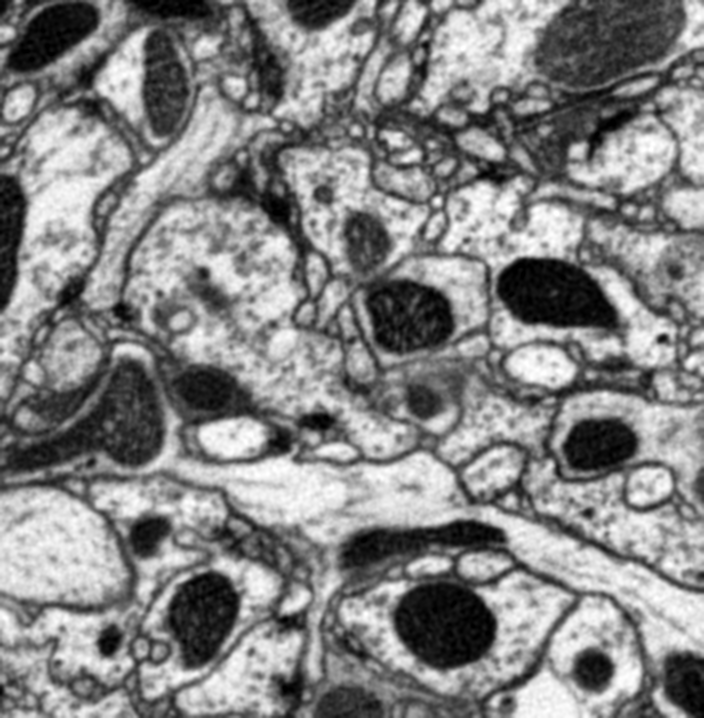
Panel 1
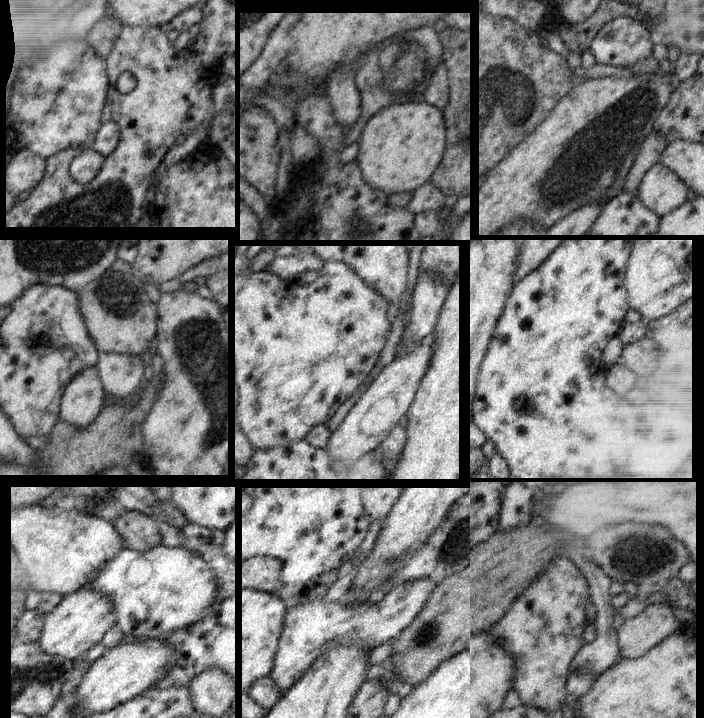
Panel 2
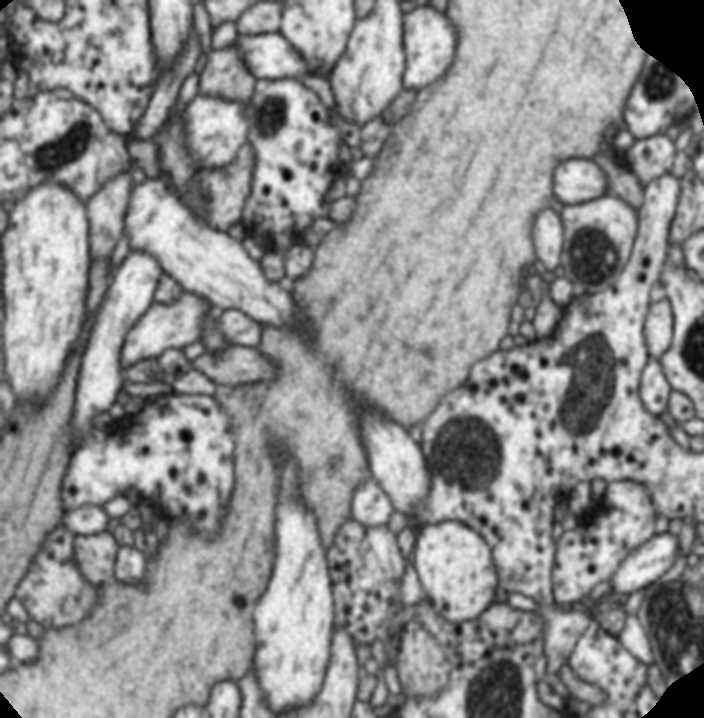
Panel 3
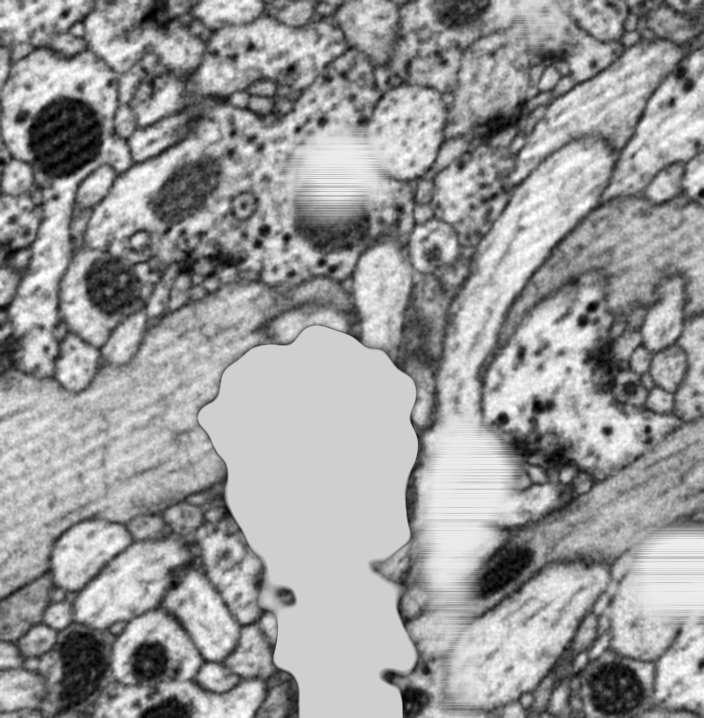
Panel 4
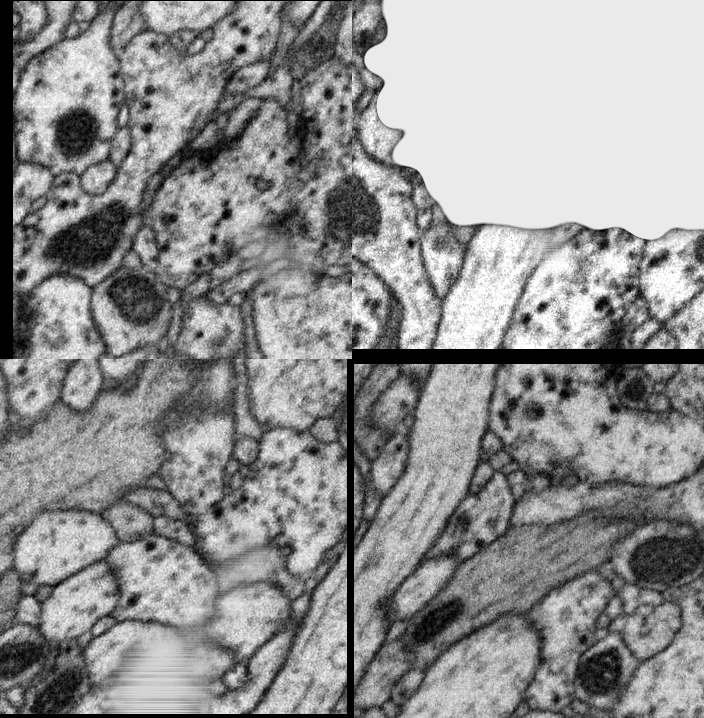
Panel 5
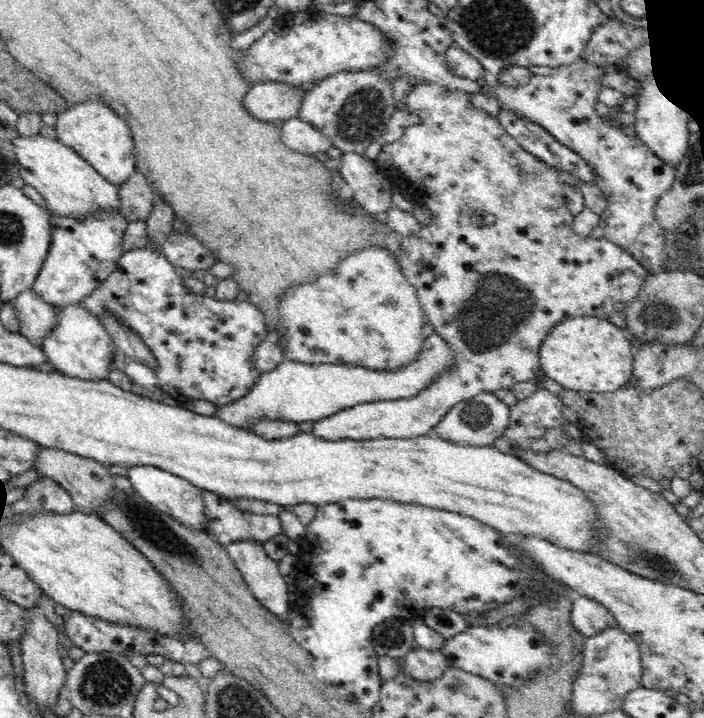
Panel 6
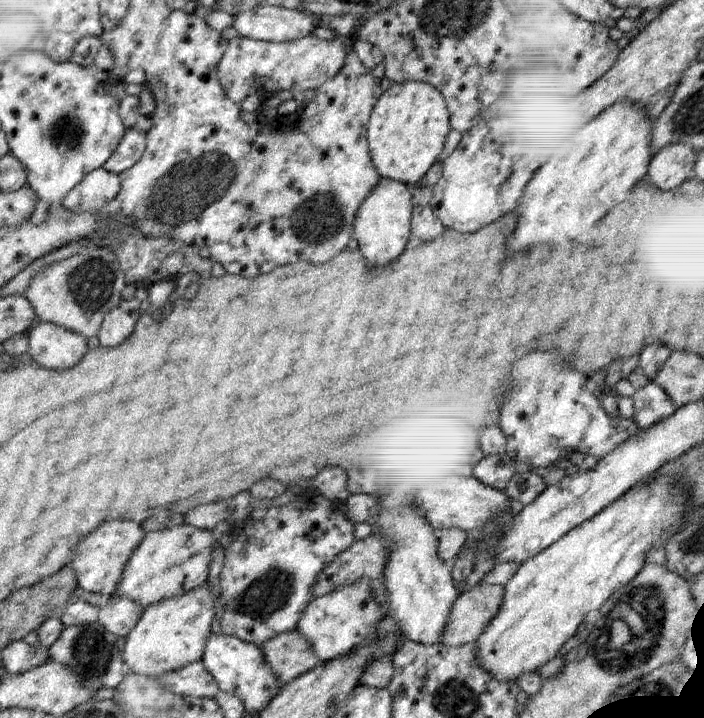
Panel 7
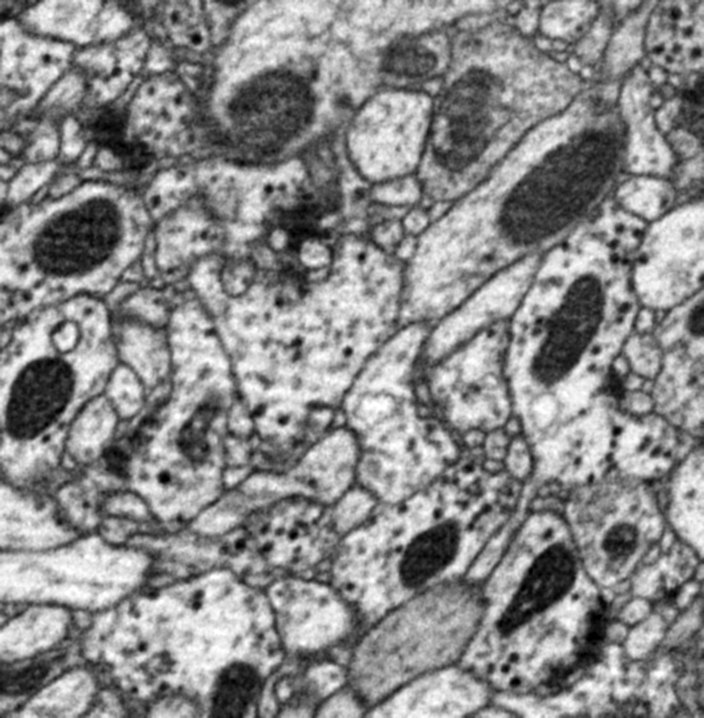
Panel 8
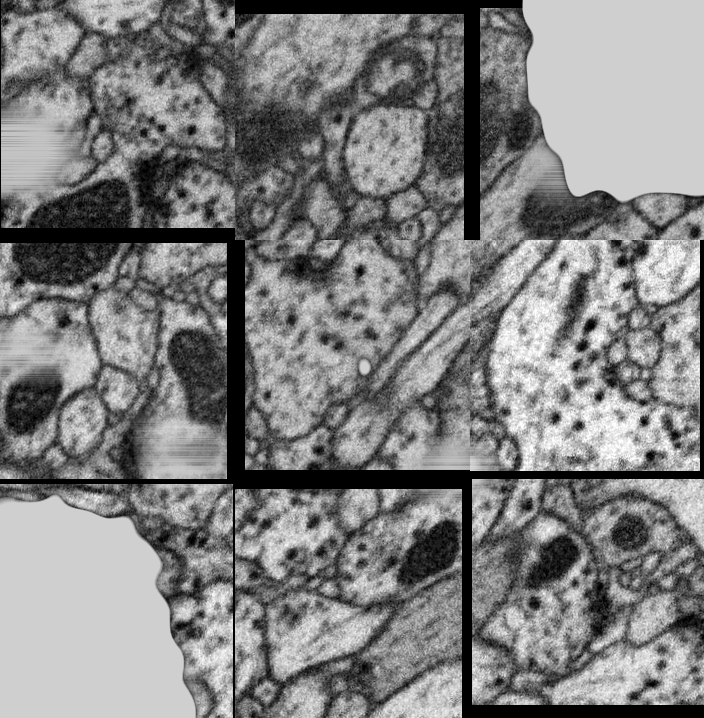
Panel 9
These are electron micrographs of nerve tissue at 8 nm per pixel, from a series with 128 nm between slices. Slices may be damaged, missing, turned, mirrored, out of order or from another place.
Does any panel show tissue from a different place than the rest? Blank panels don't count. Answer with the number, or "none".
1

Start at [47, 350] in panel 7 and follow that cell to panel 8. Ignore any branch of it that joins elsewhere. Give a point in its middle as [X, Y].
[92, 433]

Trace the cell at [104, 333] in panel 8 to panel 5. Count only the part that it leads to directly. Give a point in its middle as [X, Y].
[56, 343]

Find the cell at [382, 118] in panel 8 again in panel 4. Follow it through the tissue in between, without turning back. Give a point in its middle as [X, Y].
[405, 134]

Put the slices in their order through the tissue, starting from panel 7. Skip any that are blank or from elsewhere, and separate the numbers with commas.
7, 3, 4, 6, 5, 2, 9, 8

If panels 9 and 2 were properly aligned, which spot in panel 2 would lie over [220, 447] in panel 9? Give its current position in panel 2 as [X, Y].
[220, 440]

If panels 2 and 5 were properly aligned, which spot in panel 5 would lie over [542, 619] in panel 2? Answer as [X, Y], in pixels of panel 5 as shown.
[552, 621]

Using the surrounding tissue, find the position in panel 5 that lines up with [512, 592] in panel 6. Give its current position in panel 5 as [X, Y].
[617, 250]

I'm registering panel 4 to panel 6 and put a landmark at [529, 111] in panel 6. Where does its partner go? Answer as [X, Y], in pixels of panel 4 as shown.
[154, 127]

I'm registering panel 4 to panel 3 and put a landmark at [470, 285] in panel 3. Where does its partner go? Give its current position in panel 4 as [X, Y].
[214, 341]

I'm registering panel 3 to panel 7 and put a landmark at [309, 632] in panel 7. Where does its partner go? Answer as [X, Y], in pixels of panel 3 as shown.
[211, 121]

